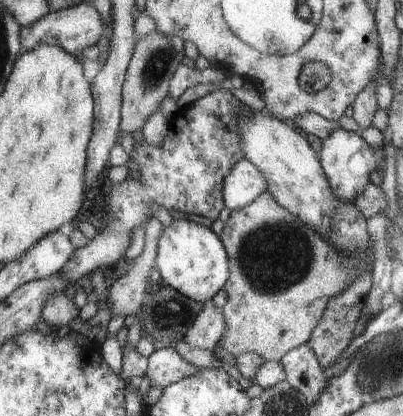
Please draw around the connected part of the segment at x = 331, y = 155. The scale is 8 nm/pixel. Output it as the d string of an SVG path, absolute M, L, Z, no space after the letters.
M333 125L331 131L327 131L327 135L321 139L319 155L321 155L321 167L325 169L329 183L333 185L333 189L341 199L353 201L353 197L357 197L357 193L361 193L361 189L369 185L367 173L375 169L375 157L369 153L369 143L365 143L361 135L347 131L339 125Z

